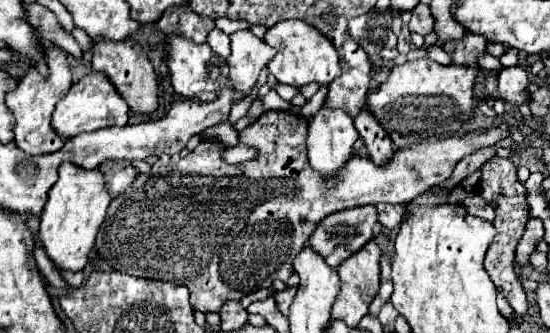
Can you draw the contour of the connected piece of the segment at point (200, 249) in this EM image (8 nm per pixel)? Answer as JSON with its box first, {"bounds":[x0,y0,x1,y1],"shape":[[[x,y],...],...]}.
{"bounds":[96,111,510,313],"shape":[[[268,111],[254,125],[240,133],[240,143],[258,147],[258,157],[252,161],[242,165],[228,165],[222,161],[222,151],[226,149],[224,145],[202,141],[196,151],[188,153],[184,159],[170,161],[168,165],[156,161],[150,173],[140,173],[128,193],[112,199],[96,237],[96,251],[112,267],[112,271],[128,273],[132,277],[182,283],[190,291],[192,307],[202,313],[218,313],[228,299],[240,301],[250,293],[270,289],[274,279],[286,281],[294,271],[292,259],[306,245],[316,223],[328,213],[370,203],[376,205],[412,201],[420,193],[426,193],[428,189],[444,183],[460,159],[476,153],[478,149],[496,147],[506,137],[510,137],[510,125],[502,121],[500,125],[480,133],[424,141],[398,149],[382,167],[374,165],[372,159],[356,153],[344,167],[344,173],[340,173],[338,185],[326,185],[324,177],[320,177],[308,165],[306,119],[290,111]]]}

